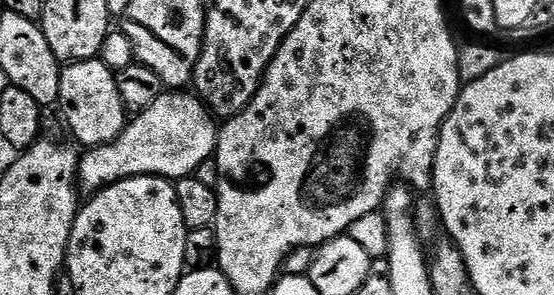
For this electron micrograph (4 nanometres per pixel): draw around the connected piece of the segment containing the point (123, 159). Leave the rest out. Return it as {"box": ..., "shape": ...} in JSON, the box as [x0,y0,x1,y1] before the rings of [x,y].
{"box":[79,90,219,190],"shape":[[[173,90],[162,94],[152,105],[140,109],[137,117],[128,121],[123,135],[111,144],[93,146],[89,153],[79,160],[79,180],[92,190],[100,190],[116,184],[118,180],[127,180],[131,176],[160,176],[162,178],[189,178],[205,159],[212,157],[219,135],[218,125],[213,125],[214,117],[210,109],[196,95],[185,90]]]}

